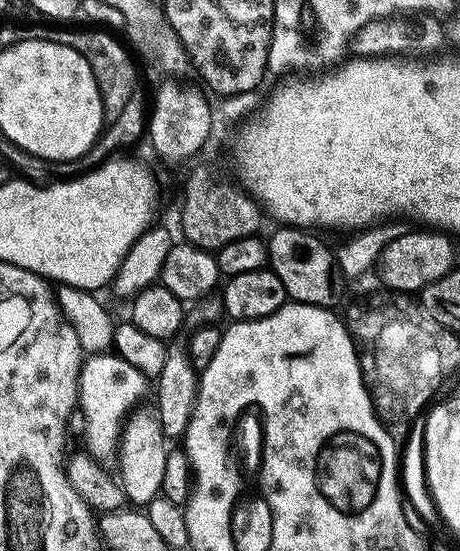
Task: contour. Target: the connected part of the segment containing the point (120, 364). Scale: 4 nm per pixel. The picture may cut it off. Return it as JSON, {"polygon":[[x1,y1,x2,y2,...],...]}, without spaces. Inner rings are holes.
{"polygon":[[98,352,86,356,81,362,81,374,77,376,77,401,81,405,81,421,85,424,84,452,98,463,111,462,118,456,121,444,122,426,126,424,125,413,117,409,124,403,133,409,145,393,147,379,131,367,123,358,112,352]]}

